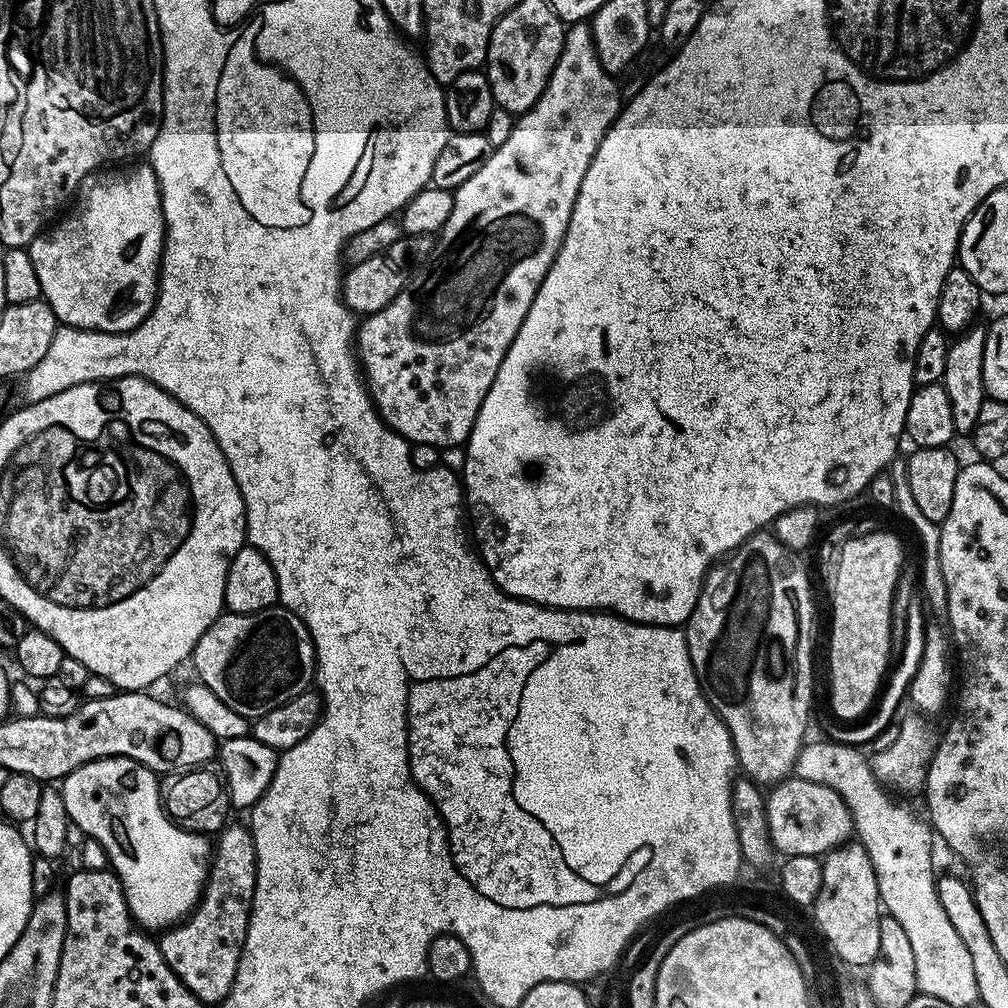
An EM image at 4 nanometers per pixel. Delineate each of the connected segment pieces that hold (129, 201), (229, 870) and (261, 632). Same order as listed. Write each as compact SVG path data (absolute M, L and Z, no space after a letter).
M132 162L127 166L108 166L90 173L76 191L75 204L76 209L69 214L68 220L53 223L35 236L27 247L41 283L40 295L48 301L57 321L65 327L108 333L137 328L156 303L160 257L164 254L164 211L158 178L151 163Z
M225 823L215 837L208 881L204 883L204 893L192 913L167 929L161 935L164 937L158 940L166 966L170 966L170 970L174 970L174 974L178 974L178 978L206 1006L223 1005L234 986L254 902L256 843L247 823L232 823Z
M273 606L262 610L261 612L229 612L225 611L210 626L210 630L206 630L206 634L202 634L202 638L198 638L196 649L192 651L190 664L196 667L199 683L204 684L210 691L217 695L231 708L242 715L249 722L257 720L262 714L266 714L270 710L274 710L274 706L282 706L282 702L290 702L290 698L298 698L298 694L309 691L313 687L314 677L316 675L316 643L312 641L312 635L307 626L302 622L302 618L298 618L290 611L289 608L283 606Z

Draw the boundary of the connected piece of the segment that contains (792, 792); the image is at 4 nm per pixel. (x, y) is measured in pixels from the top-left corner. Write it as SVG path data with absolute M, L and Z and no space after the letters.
M785 778L780 783L771 785L764 806L768 819L768 839L777 853L784 856L810 854L823 857L825 852L839 848L854 832L852 816L848 813L844 800L833 788L827 788L818 782Z

